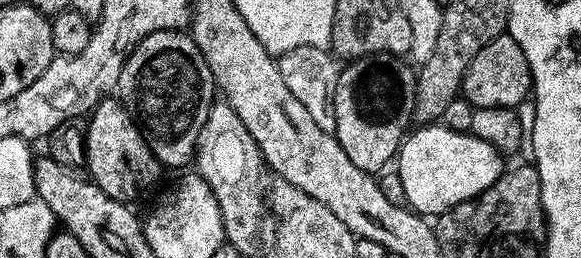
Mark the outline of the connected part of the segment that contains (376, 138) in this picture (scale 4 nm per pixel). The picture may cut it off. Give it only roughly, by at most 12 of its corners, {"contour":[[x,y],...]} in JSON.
{"contour":[[393,54],[337,73],[331,109],[343,154],[370,174],[413,120],[414,69]]}

